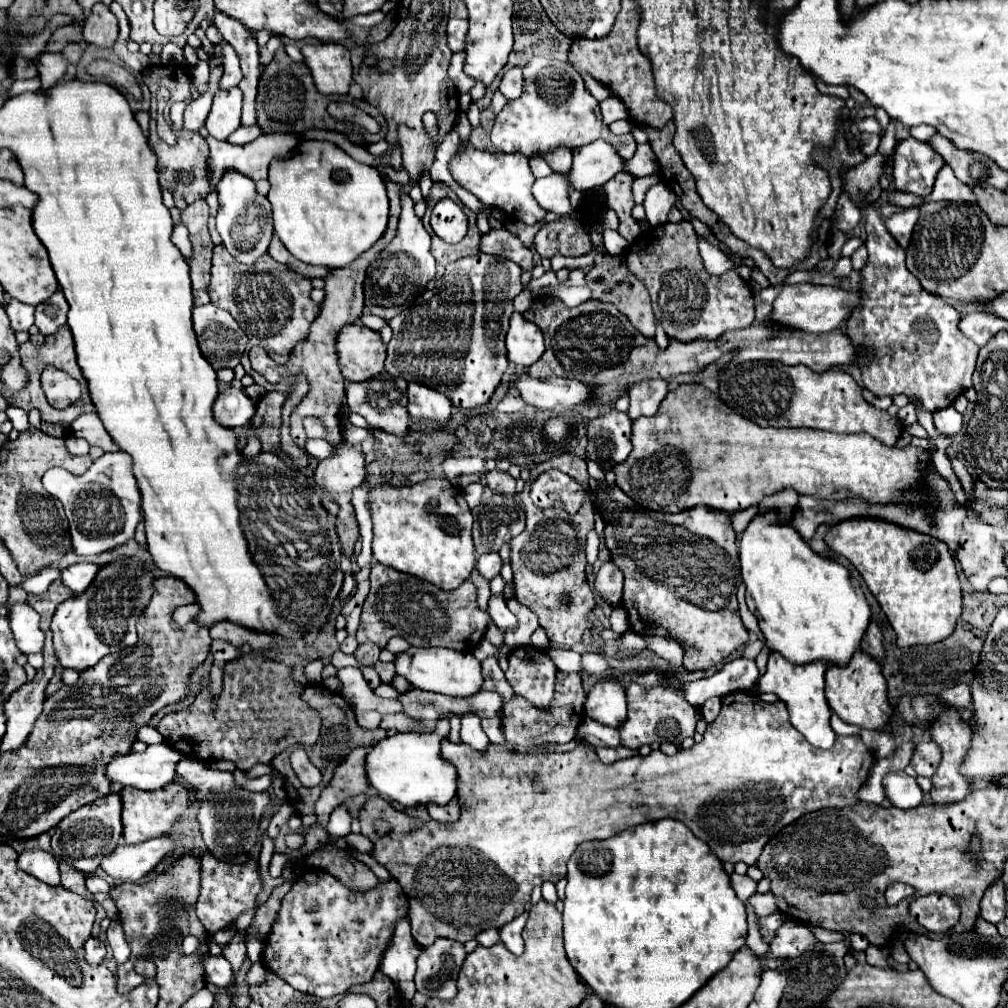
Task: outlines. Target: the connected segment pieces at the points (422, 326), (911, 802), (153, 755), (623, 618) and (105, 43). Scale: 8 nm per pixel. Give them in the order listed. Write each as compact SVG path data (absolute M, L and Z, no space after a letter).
M477 254L449 264L433 290L425 290L411 306L389 320L393 338L387 344L385 372L389 376L403 376L405 380L427 384L429 388L443 392L455 406L461 408L485 404L507 370L505 332L513 314L513 298L521 290L521 268L511 260L501 260L491 254Z
M903 770L887 774L883 784L887 790L887 798L895 808L909 810L909 808L917 808L923 802L923 792L919 784L915 782L915 778L907 776Z
M169 744L149 745L141 754L115 756L115 760L107 764L105 776L111 784L157 790L173 780L179 758L183 758L183 754Z
M617 606L617 608L613 610L613 614L611 614L611 630L613 630L613 632L617 632L619 636L621 636L623 632L627 632L627 630L629 630L627 614L625 614L625 610L623 610L621 606Z
M103 2L95 4L83 24L83 40L93 46L113 48L117 34L119 34L117 16L109 10L107 4L103 4Z

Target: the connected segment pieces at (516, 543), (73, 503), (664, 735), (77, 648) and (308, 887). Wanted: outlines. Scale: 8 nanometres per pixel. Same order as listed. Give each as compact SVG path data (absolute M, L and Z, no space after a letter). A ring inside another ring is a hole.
M571 452L553 456L533 466L531 478L525 484L523 492L519 494L521 498L525 498L523 504L525 504L525 514L527 514L527 528L511 540L511 566L513 566L515 598L537 614L539 624L547 630L553 644L561 648L571 648L573 644L581 640L583 632L591 628L591 622L587 616L595 606L593 592L585 580L585 542L587 542L589 530L593 530L593 508L591 508L591 514L581 512L581 524L577 522L575 516L567 514L559 502L553 508L545 508L545 510L537 508L527 498L529 488L537 480L537 476L549 468L557 468L577 478L585 488L589 484L585 460ZM563 596L569 598L567 604L563 604Z
M123 450L105 452L81 476L75 476L65 468L51 468L43 476L43 486L65 508L73 538L73 550L77 554L99 554L133 538L135 528L141 520L141 494L133 476L133 460Z
M652 668L659 672L665 682L663 686L657 688L643 688L639 684L631 684L627 686L627 720L619 726L619 734L621 734L621 744L625 748L639 748L643 744L655 744L655 742L671 742L671 744L681 744L685 738L695 734L695 724L699 718L699 710L693 708L683 696L680 690L677 690L679 680L675 678L675 671L668 669L662 671L658 668Z
M137 556L117 558L101 566L87 592L59 604L51 622L51 630L55 654L63 668L81 672L93 668L103 656L137 644L135 626L139 622L139 614L143 608L147 608L147 602L153 596L153 572L155 564L151 560L143 562Z
M307 868L293 882L285 894L271 932L263 944L265 966L281 980L291 984L299 992L315 994L319 998L331 998L345 994L351 986L369 982L381 966L381 958L391 944L395 924L409 914L409 900L395 878L379 880L379 884L365 892L353 892L339 882L331 872L319 868Z

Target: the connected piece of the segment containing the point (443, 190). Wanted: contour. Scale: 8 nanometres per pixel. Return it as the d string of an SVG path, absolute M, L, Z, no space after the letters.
M437 182L437 184L433 184L433 188L431 188L431 194L429 194L427 212L425 212L425 216L423 216L423 222L425 222L425 226L429 224L429 216L431 216L431 210L433 210L433 206L435 206L435 204L437 204L441 198L453 198L453 200L455 200L455 194L453 194L453 190L451 190L447 184L443 184L443 182Z

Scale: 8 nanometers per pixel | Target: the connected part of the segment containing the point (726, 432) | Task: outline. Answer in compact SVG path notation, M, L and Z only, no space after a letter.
M681 384L675 390L669 390L655 416L633 420L631 442L633 450L629 458L613 468L617 486L639 506L669 514L705 504L731 516L759 504L765 496L783 488L793 488L799 494L809 494L823 500L845 500L847 496L859 496L881 506L891 502L921 504L923 488L919 484L919 464L931 458L927 450L915 446L885 446L869 434L833 434L807 428L761 428L727 408L727 404L723 404L715 392L709 392L701 384Z

